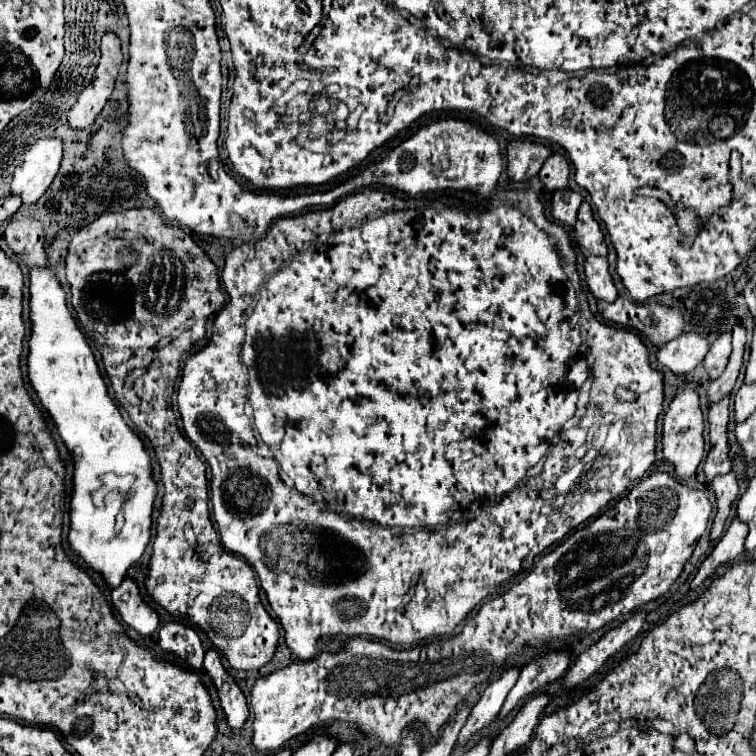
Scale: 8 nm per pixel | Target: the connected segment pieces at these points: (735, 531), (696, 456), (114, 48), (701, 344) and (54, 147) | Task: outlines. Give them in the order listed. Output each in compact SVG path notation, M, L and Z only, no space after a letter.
M734 518L728 530L722 534L714 550L706 556L706 560L700 564L696 576L692 578L692 588L696 590L700 584L704 584L706 578L710 578L720 564L730 564L734 558L738 558L744 552L744 540L748 536L746 522Z
M684 388L670 402L670 406L664 414L664 428L662 428L662 450L664 450L666 460L674 464L678 478L692 476L696 472L698 464L702 462L702 456L704 456L702 430L704 430L704 414L700 410L698 394L692 388Z
M106 32L100 45L100 60L94 70L92 84L88 84L74 106L70 108L66 120L72 128L88 128L94 118L100 114L104 104L108 102L118 71L123 61L121 43L114 32Z
M682 332L678 340L670 340L658 350L658 362L672 372L690 372L704 360L708 348L710 344L704 336L696 332Z
M60 138L36 140L14 172L12 194L18 194L24 204L34 204L58 174L62 150L64 144Z

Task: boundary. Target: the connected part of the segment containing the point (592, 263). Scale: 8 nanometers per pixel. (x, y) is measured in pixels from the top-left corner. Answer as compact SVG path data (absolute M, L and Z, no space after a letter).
M590 256L586 260L586 282L592 294L600 300L616 300L618 290L610 276L610 264L606 256Z

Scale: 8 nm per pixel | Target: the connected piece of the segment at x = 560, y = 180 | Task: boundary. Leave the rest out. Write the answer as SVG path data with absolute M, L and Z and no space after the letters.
M552 154L540 170L540 180L548 190L564 190L568 188L570 166L560 154Z

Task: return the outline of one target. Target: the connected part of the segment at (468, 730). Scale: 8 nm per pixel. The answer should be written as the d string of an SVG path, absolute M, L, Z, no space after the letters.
M510 666L506 668L496 680L492 680L488 684L488 688L484 690L482 698L478 700L478 704L472 708L462 732L460 732L460 738L458 738L458 744L466 744L474 734L478 734L484 726L488 726L492 722L492 718L498 716L510 688L516 684L518 680L518 674L520 674L520 668L518 666Z

